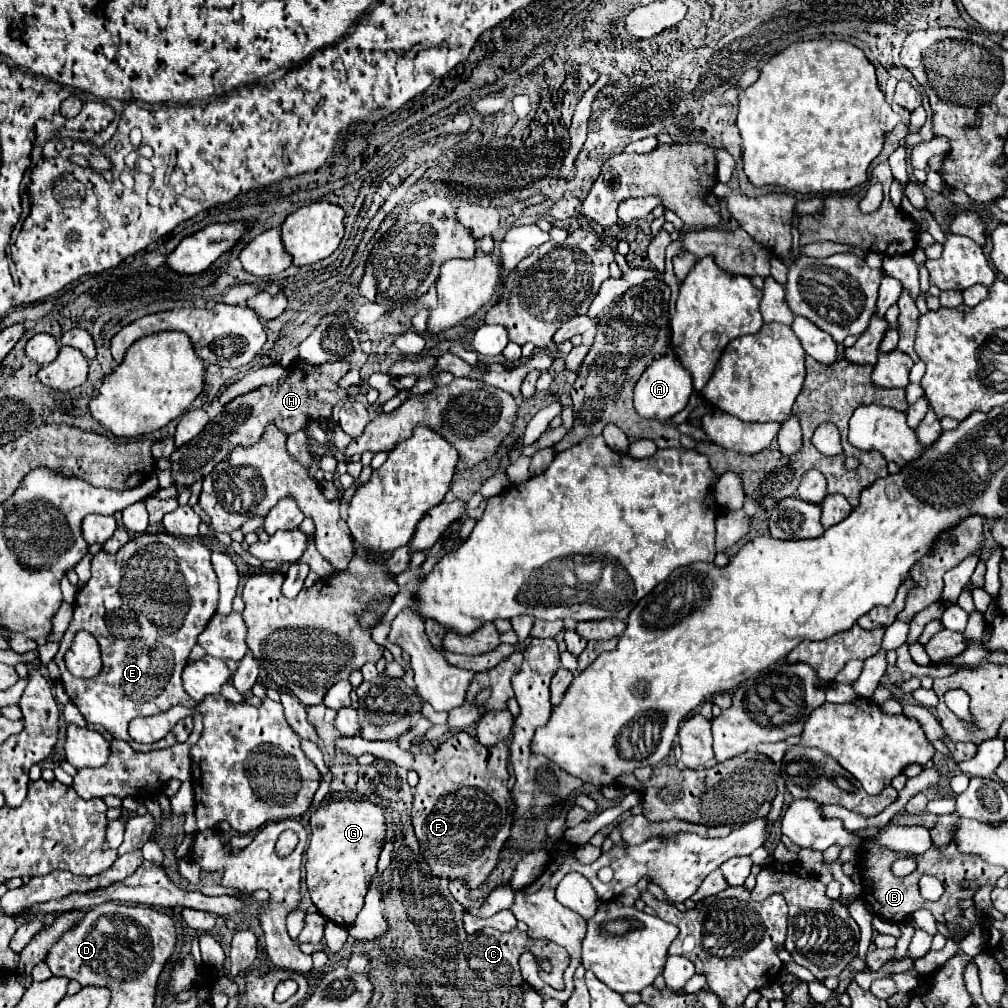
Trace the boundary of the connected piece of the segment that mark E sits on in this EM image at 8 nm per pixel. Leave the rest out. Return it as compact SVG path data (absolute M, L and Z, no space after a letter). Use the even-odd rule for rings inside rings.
M140 533L134 535L130 543L126 543L118 553L96 553L92 559L92 577L90 581L78 591L74 601L74 617L70 627L60 641L60 649L56 653L56 665L62 673L62 685L70 697L70 701L80 709L84 719L92 725L102 725L114 739L128 741L136 751L154 751L172 747L176 743L184 743L192 731L192 717L190 725L176 725L164 741L156 745L142 745L136 743L128 735L128 723L140 715L154 715L160 711L170 709L172 705L184 705L194 709L196 703L182 687L182 669L188 661L192 647L198 643L198 635L216 613L218 605L218 577L210 563L210 549L200 541L180 539L166 533ZM84 629L92 633L102 649L102 671L98 677L92 679L76 679L64 665L64 653L68 651L74 635Z

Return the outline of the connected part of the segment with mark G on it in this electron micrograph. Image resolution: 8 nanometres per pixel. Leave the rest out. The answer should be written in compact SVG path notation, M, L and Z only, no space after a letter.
M370 801L322 803L310 817L310 845L306 851L306 883L318 911L338 925L352 925L364 905L364 895L376 875L384 841L384 811Z

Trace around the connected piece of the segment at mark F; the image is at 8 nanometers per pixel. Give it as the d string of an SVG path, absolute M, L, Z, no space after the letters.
M460 731L448 735L434 753L410 753L400 749L398 741L362 741L360 737L338 737L336 739L336 751L360 757L360 755L374 755L386 761L392 761L404 769L412 769L418 773L420 781L416 785L414 793L414 805L412 805L412 827L416 831L416 837L420 841L420 849L430 865L432 871L442 871L442 877L448 881L462 879L468 889L476 889L496 867L500 853L504 849L504 843L510 837L512 827L512 799L508 789L508 745L498 743L494 747L484 747L478 743L476 737Z

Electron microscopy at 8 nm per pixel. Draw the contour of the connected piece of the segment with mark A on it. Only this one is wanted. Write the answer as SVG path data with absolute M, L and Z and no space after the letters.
M668 353L654 359L638 379L634 387L634 407L646 419L668 421L688 405L693 391L692 375L682 367L682 363L678 363L678 357L674 353Z

